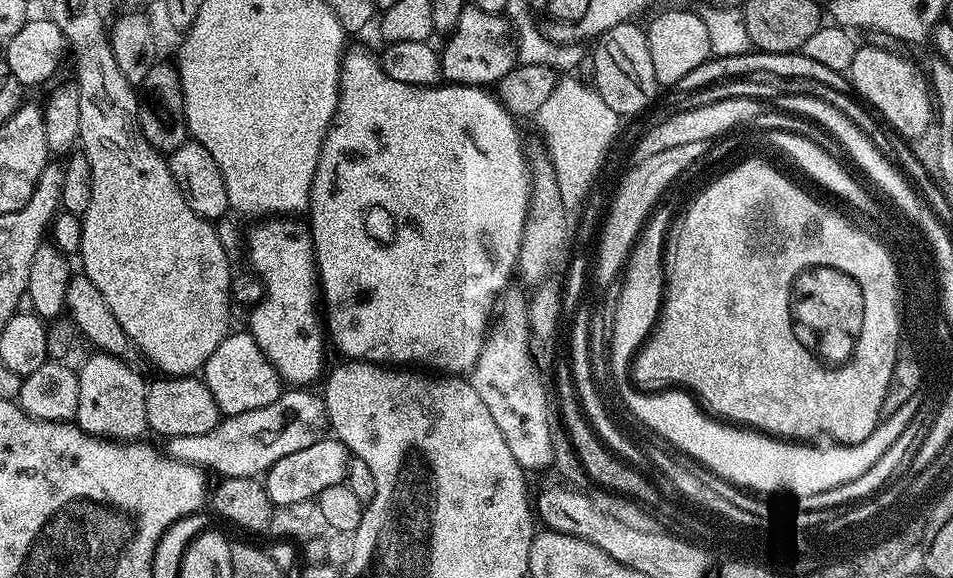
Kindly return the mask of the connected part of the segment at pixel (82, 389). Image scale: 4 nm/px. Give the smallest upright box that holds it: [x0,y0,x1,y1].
[74,350,149,438]

